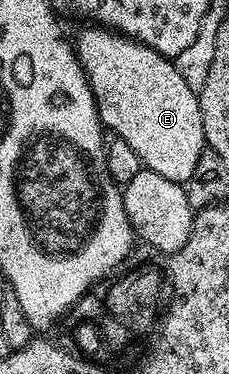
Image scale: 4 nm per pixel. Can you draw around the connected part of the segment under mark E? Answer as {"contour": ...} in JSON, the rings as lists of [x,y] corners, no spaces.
{"contour":[[[87,25],[87,28],[79,35],[79,43],[77,42],[77,54],[79,64],[83,67],[83,72],[87,74],[87,80],[91,82],[91,91],[95,95],[95,107],[99,110],[99,121],[103,124],[108,132],[114,133],[118,138],[129,141],[129,149],[133,149],[133,153],[137,153],[140,164],[146,170],[153,173],[161,173],[161,177],[169,177],[169,181],[174,183],[186,184],[189,177],[193,177],[193,169],[197,166],[197,157],[201,157],[201,153],[205,149],[205,140],[203,138],[203,122],[201,121],[201,109],[199,108],[199,96],[193,88],[185,85],[185,77],[181,77],[181,73],[175,67],[174,62],[168,56],[162,55],[154,51],[152,47],[146,47],[143,43],[138,43],[136,39],[129,39],[125,35],[118,34],[108,28],[98,25]]]}

